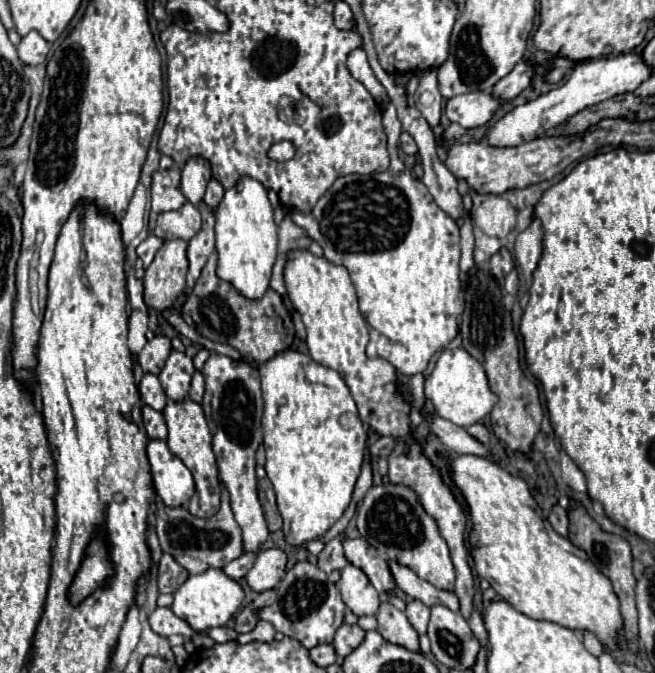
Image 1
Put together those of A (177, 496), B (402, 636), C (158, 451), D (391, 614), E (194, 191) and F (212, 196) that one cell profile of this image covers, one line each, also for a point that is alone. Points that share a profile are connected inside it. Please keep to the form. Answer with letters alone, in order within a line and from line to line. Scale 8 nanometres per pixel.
A C
B D
E
F

